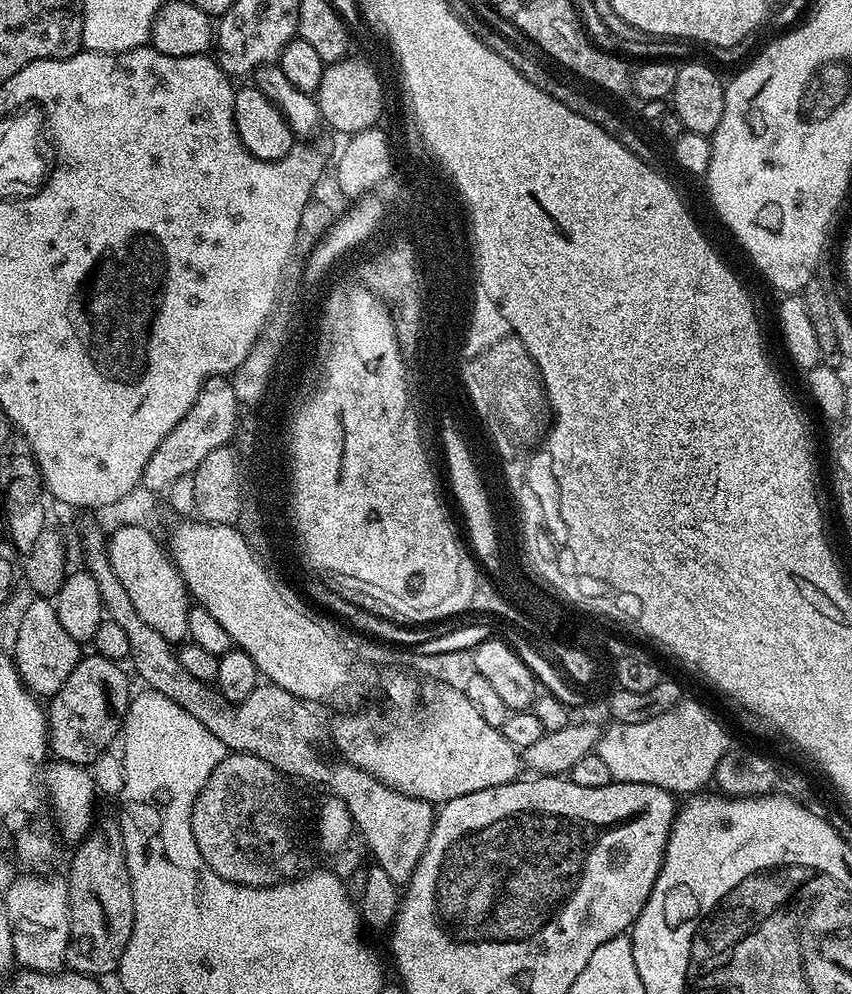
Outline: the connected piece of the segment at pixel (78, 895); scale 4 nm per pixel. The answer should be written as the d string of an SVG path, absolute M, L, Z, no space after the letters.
M115 815L102 816L93 823L91 832L75 845L76 853L72 856L72 865L68 868L68 876L66 875L70 938L64 959L71 971L93 978L105 978L104 976L111 972L113 975L119 969L126 942L130 942L130 930L134 926L134 894L126 866L120 821Z

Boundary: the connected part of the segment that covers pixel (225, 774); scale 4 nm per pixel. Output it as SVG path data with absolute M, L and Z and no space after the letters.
M228 752L214 766L192 807L194 842L198 842L198 854L206 858L206 866L214 874L247 888L269 888L301 875L300 852L292 837L292 796L284 783L285 777L270 762L262 762L249 752Z

